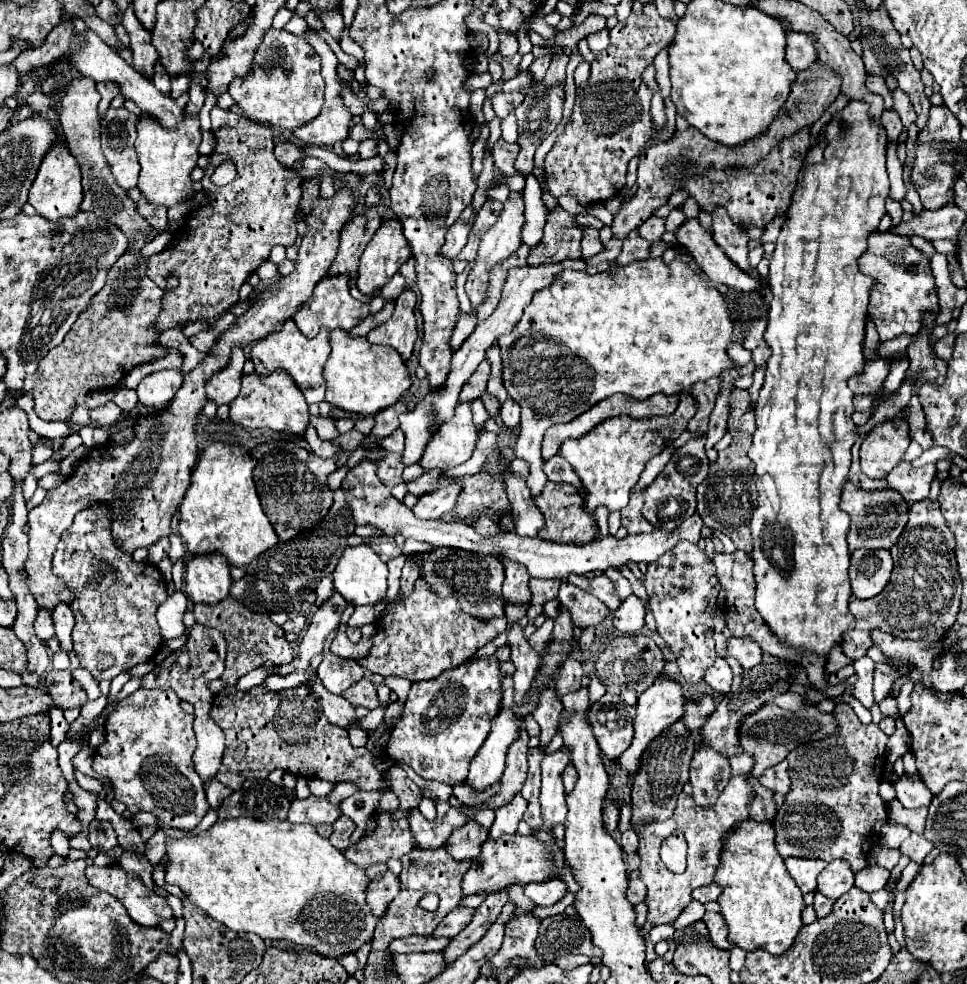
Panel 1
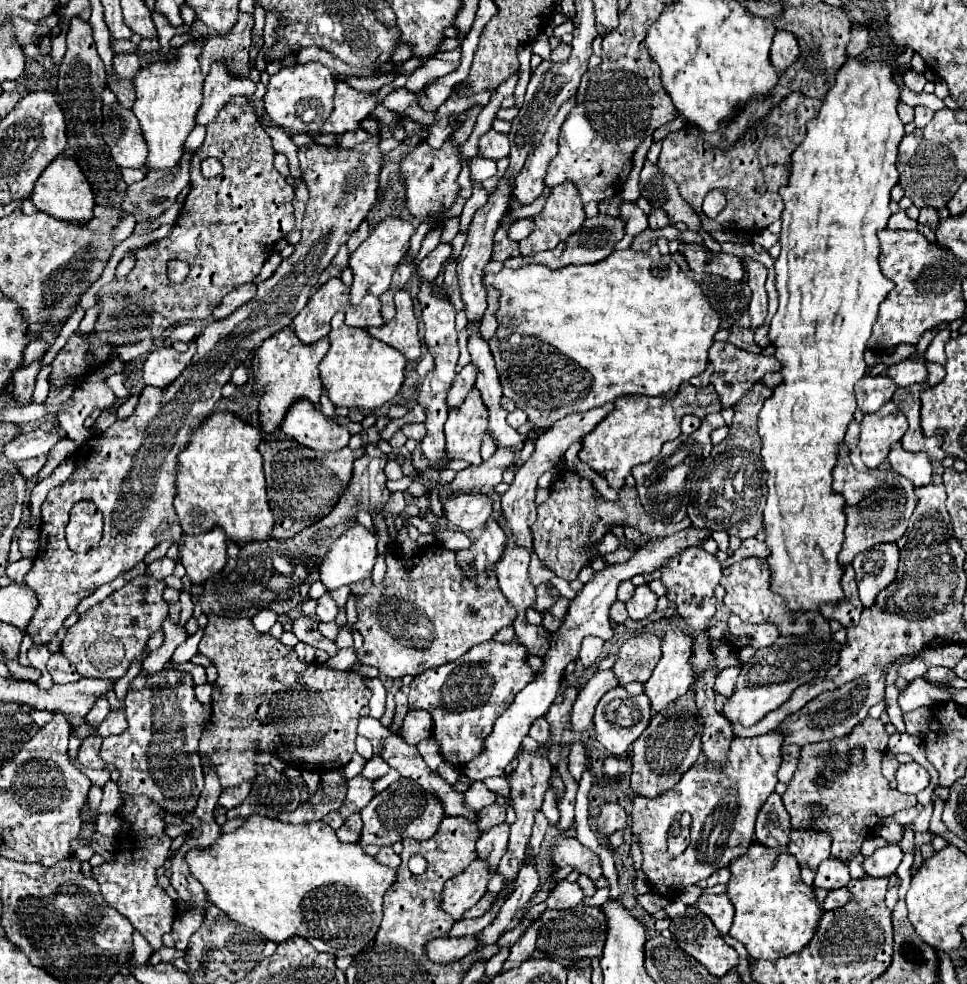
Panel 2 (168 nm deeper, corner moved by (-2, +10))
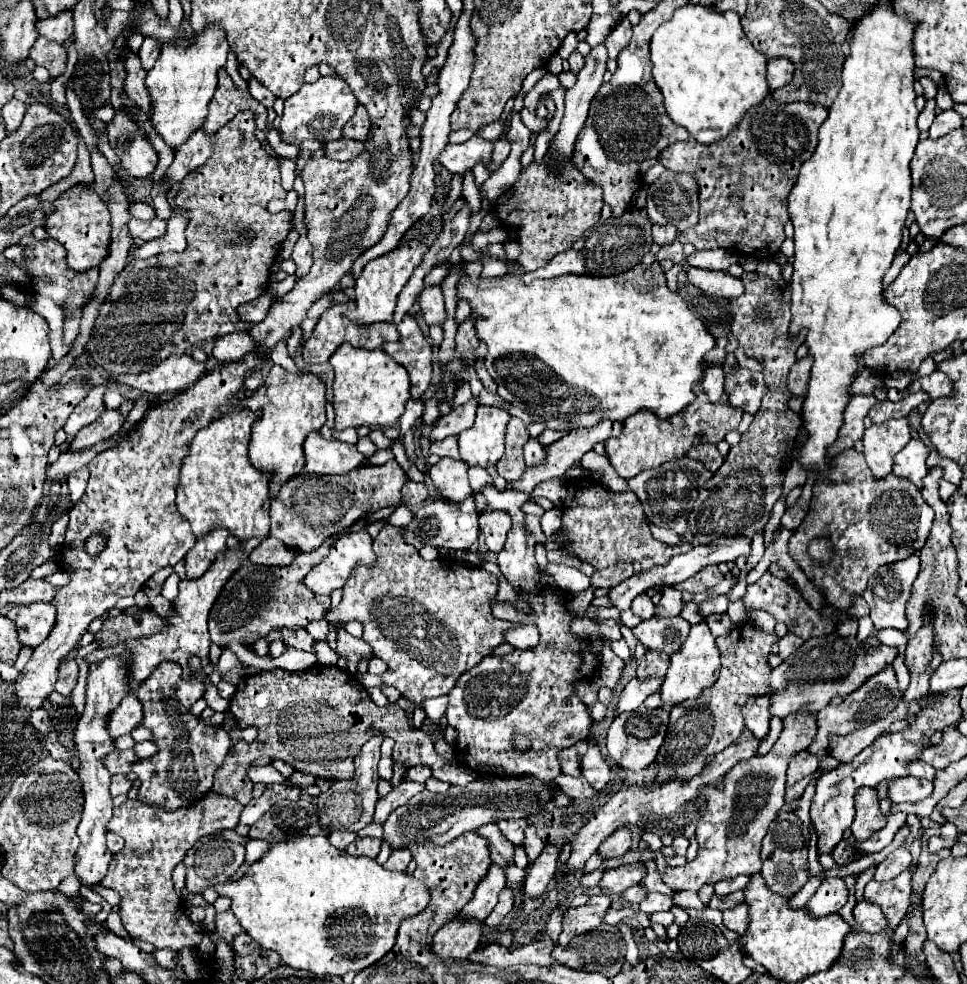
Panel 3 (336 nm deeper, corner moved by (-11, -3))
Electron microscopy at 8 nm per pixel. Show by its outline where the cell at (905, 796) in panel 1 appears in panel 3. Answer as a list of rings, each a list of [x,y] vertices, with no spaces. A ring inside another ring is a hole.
[[[905,777],[905,779],[895,779],[887,783],[887,797],[891,803],[915,803],[933,793],[933,783],[917,777]]]

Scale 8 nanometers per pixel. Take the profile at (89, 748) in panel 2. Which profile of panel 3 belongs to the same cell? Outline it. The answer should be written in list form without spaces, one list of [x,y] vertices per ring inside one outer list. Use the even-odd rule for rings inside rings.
[[[113,751],[105,757],[105,767],[109,769],[111,775],[127,775],[131,773],[131,765],[139,761],[135,751]]]

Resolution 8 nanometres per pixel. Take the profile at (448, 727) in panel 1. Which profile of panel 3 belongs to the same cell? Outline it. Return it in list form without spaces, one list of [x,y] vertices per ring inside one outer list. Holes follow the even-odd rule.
[[[543,587],[543,589],[539,589],[539,593],[535,593],[535,597],[523,597],[523,595],[519,595],[519,597],[525,599],[525,601],[531,605],[531,613],[523,613],[523,611],[517,609],[513,603],[495,601],[495,603],[493,603],[495,619],[503,619],[503,621],[511,621],[511,623],[535,623],[535,627],[539,629],[539,635],[541,635],[541,637],[539,637],[539,645],[537,645],[535,649],[529,649],[529,651],[519,651],[519,649],[515,649],[513,653],[503,655],[503,657],[485,657],[479,665],[475,665],[475,667],[469,669],[467,673],[463,673],[463,675],[459,677],[457,685],[455,685],[455,687],[451,689],[451,693],[449,693],[449,707],[447,707],[447,711],[445,711],[445,717],[447,717],[447,723],[449,723],[451,727],[455,727],[455,731],[457,731],[457,749],[463,751],[466,758],[465,766],[469,770],[473,772],[489,773],[489,775],[497,775],[497,777],[521,777],[521,775],[531,775],[531,777],[537,777],[537,779],[551,781],[551,779],[555,779],[555,777],[561,773],[559,751],[563,751],[565,747],[571,747],[571,745],[575,745],[575,743],[579,743],[579,741],[585,741],[585,739],[589,737],[593,719],[591,719],[589,709],[585,707],[585,703],[575,695],[573,683],[577,683],[577,681],[581,681],[581,679],[591,679],[591,677],[595,675],[595,669],[599,667],[601,657],[591,651],[591,643],[589,643],[587,639],[581,639],[581,637],[577,637],[577,635],[571,633],[571,619],[573,619],[573,615],[571,615],[569,609],[567,609],[567,599],[565,599],[565,595],[559,595],[553,587]],[[515,731],[523,731],[523,733],[527,733],[527,735],[533,739],[531,751],[527,751],[527,753],[523,753],[523,755],[517,755],[517,753],[513,751],[513,747],[511,747],[511,735],[513,735]]]

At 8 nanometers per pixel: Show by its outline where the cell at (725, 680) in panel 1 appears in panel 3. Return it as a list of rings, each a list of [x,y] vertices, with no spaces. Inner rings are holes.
[[[755,697],[743,705],[743,717],[747,721],[747,729],[757,737],[765,739],[769,735],[769,699],[767,697]]]

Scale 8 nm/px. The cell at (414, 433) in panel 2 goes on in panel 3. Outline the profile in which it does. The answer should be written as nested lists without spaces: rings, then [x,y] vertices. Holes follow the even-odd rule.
[[[447,437],[445,441],[435,441],[435,443],[431,443],[431,453],[439,455],[439,457],[461,459],[461,457],[459,457],[459,447],[457,447],[457,437]]]

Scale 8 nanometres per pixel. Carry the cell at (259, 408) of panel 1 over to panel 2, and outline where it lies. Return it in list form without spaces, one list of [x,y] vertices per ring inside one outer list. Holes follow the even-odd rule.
[[[298,400],[298,404],[286,412],[286,420],[282,420],[282,432],[296,438],[302,446],[314,448],[318,452],[340,450],[350,440],[350,432],[336,420],[324,418],[324,414],[318,412],[310,400]]]

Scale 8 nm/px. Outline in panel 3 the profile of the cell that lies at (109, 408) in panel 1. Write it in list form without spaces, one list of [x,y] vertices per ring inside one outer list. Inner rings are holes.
[[[93,387],[91,393],[87,395],[87,399],[83,399],[83,401],[73,409],[73,413],[69,415],[69,419],[67,419],[65,427],[63,427],[69,437],[75,437],[79,429],[91,425],[97,417],[101,417],[101,413],[105,411],[103,393],[105,393],[105,387]]]

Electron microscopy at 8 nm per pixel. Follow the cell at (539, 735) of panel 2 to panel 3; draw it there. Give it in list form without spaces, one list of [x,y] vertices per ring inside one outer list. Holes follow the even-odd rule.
[[[567,747],[567,751],[563,749],[559,759],[561,759],[563,773],[573,775],[573,777],[579,777],[579,775],[581,775],[581,755],[577,753],[575,747]]]

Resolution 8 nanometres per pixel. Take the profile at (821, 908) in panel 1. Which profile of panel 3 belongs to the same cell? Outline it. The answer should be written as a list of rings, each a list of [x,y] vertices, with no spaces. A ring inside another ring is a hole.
[[[859,901],[853,909],[855,921],[867,931],[867,933],[881,933],[887,931],[887,919],[883,917],[883,911],[879,905],[873,905],[869,901]]]

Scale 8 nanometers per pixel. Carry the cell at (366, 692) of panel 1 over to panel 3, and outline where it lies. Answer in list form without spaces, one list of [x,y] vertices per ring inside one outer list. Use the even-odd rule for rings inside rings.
[[[313,667],[313,669],[307,669],[303,673],[289,673],[289,671],[263,671],[259,675],[253,675],[253,677],[243,677],[237,685],[237,691],[233,695],[233,699],[229,701],[229,711],[235,715],[237,723],[241,729],[247,729],[247,727],[255,727],[257,729],[257,737],[255,741],[247,743],[247,741],[239,741],[235,745],[235,753],[233,755],[227,755],[225,763],[217,769],[215,773],[215,781],[213,781],[213,791],[219,793],[219,795],[227,795],[227,797],[233,797],[237,799],[239,803],[247,805],[253,795],[253,783],[251,779],[247,777],[247,769],[249,769],[249,761],[261,757],[261,755],[267,755],[267,757],[277,757],[277,759],[283,759],[285,763],[289,763],[295,771],[301,771],[301,773],[311,773],[315,777],[325,777],[325,779],[331,779],[331,777],[341,777],[341,771],[345,769],[345,761],[351,757],[351,777],[353,775],[353,759],[357,757],[359,749],[375,735],[383,735],[383,737],[393,737],[395,741],[395,749],[393,749],[393,765],[403,765],[405,769],[411,769],[415,765],[429,765],[433,769],[433,777],[439,779],[439,781],[447,781],[447,783],[453,783],[453,785],[469,785],[473,779],[475,779],[475,773],[471,773],[465,765],[457,765],[457,763],[451,763],[449,767],[449,761],[443,761],[443,757],[439,757],[435,751],[429,749],[429,739],[425,737],[425,733],[421,731],[415,731],[409,727],[409,721],[407,721],[407,715],[405,711],[397,705],[397,703],[391,703],[391,705],[385,705],[385,707],[377,707],[371,699],[369,699],[369,693],[367,689],[349,673],[345,671],[339,671],[339,667]]]

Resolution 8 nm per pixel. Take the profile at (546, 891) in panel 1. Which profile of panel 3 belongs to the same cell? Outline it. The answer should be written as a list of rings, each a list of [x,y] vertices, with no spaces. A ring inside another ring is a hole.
[[[593,895],[593,903],[587,903],[577,909],[567,909],[563,915],[563,931],[559,935],[559,945],[567,947],[575,935],[597,929],[603,923],[603,917],[611,905],[611,897]]]

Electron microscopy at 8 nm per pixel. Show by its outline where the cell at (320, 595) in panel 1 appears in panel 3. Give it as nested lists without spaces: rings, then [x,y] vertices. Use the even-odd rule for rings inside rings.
[[[337,629],[337,653],[347,659],[347,671],[355,673],[357,663],[363,659],[373,659],[375,655],[371,653],[371,647],[365,641],[359,641],[351,637],[345,629]]]

